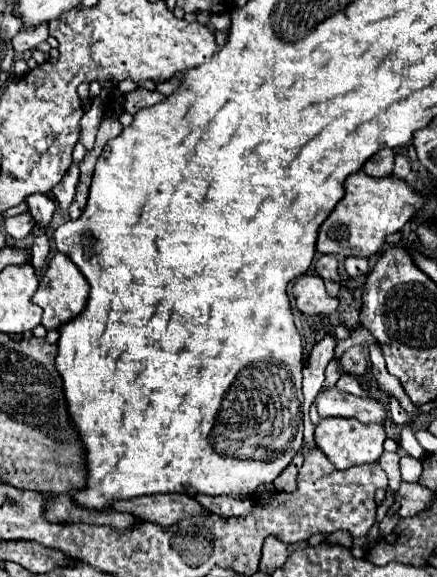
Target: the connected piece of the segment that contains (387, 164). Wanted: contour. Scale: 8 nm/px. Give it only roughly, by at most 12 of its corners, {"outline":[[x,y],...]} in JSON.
{"outline":[[383,148],[363,166],[375,178],[393,172],[395,152]]}

